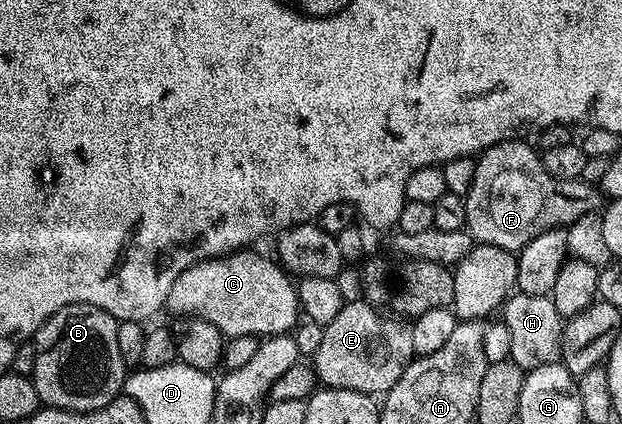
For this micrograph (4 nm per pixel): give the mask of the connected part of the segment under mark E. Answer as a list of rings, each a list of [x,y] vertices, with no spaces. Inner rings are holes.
[[[343,303],[340,313],[322,329],[320,349],[312,356],[312,366],[323,388],[352,389],[378,397],[400,381],[404,369],[416,357],[409,326],[394,319],[382,319],[378,312],[381,310],[367,303]]]

